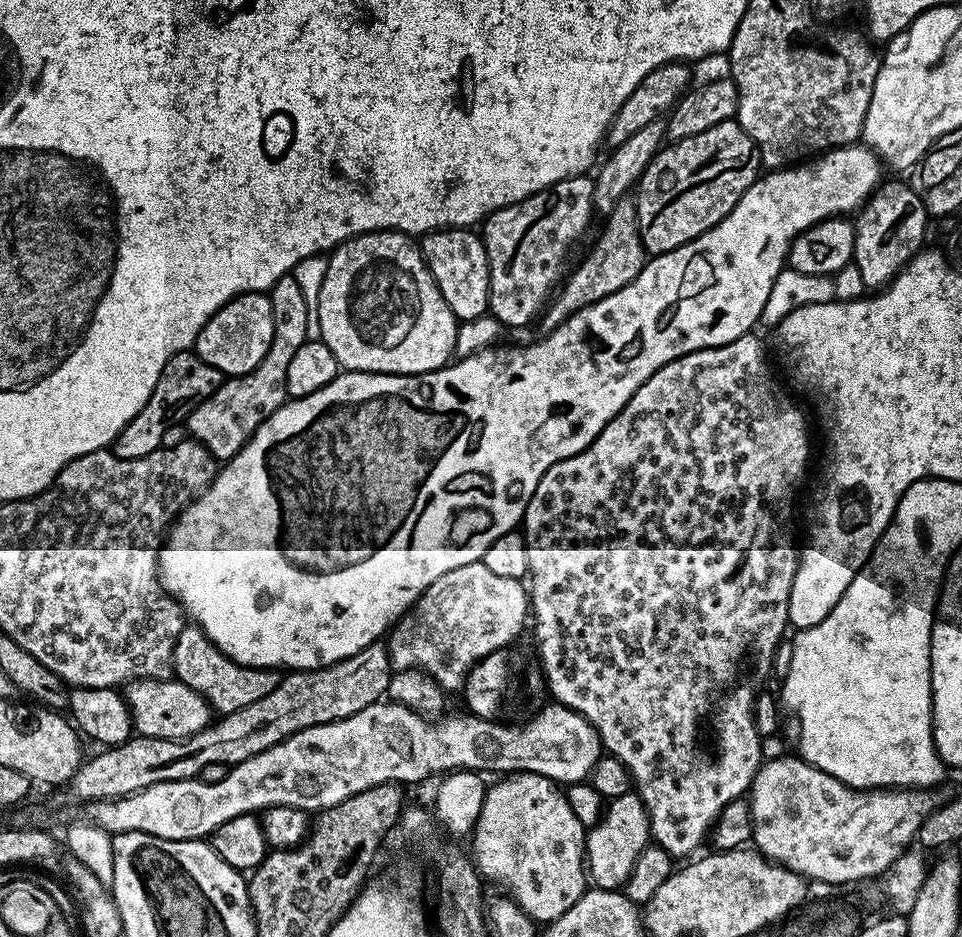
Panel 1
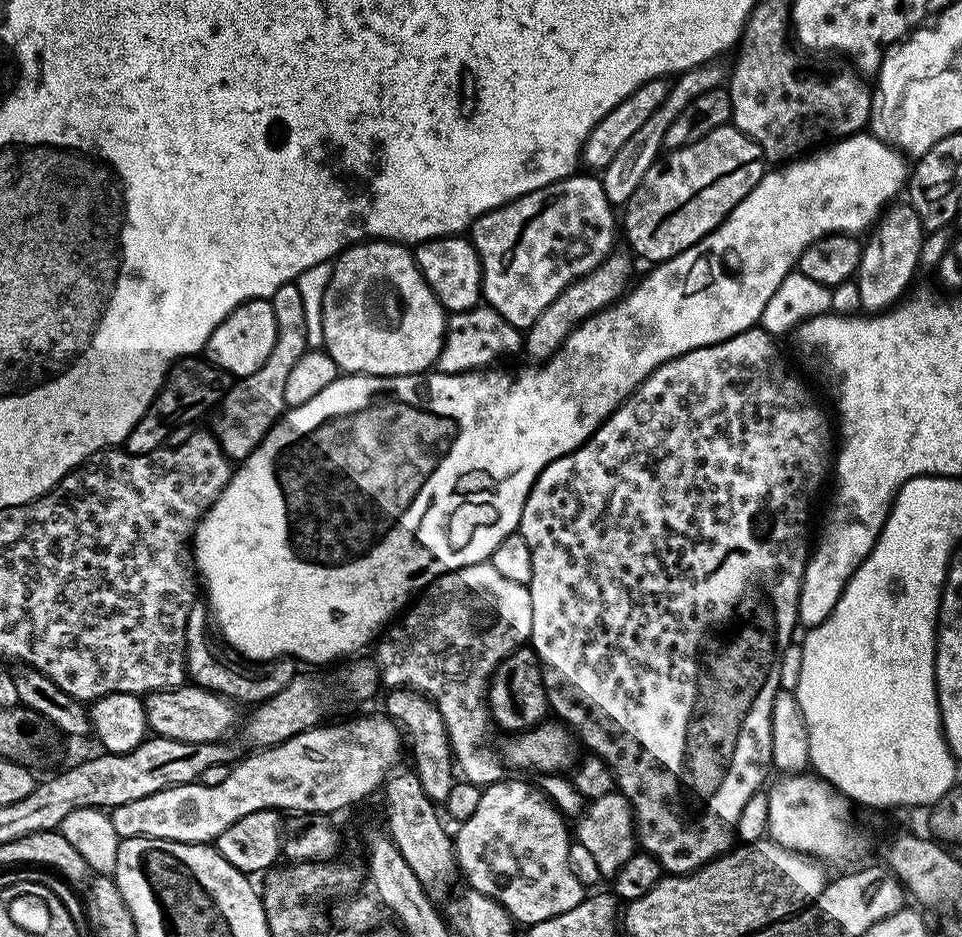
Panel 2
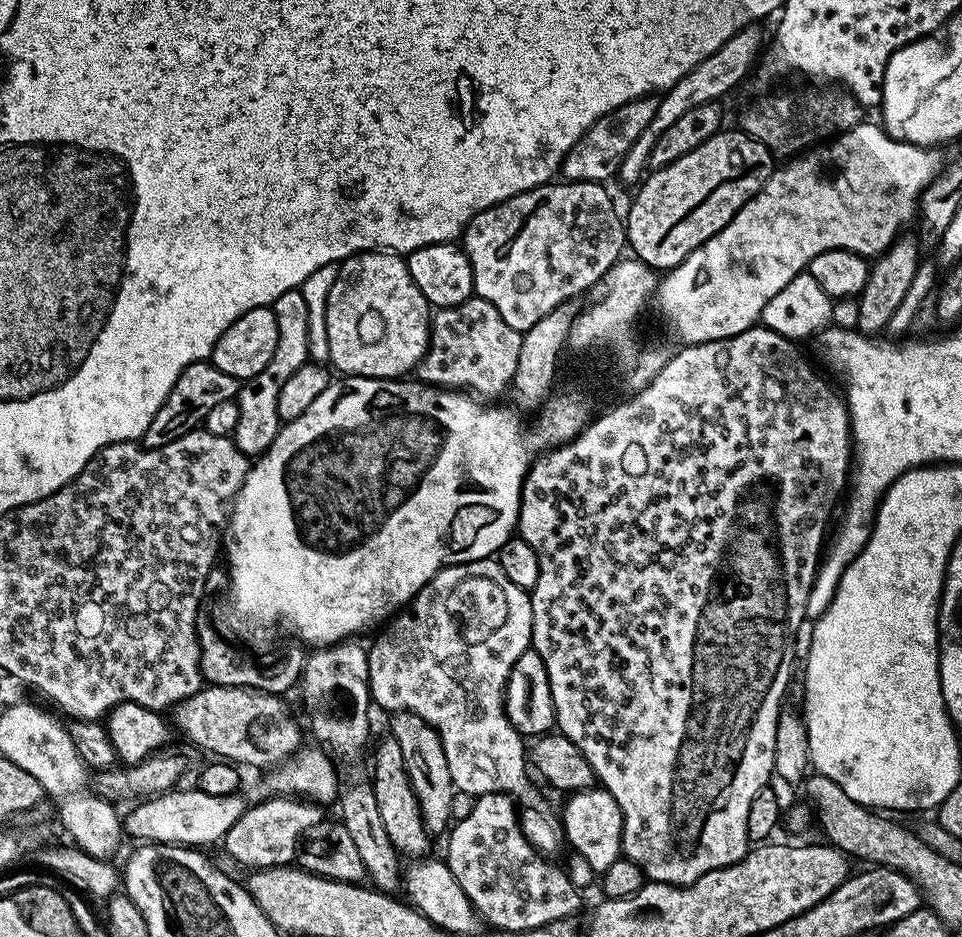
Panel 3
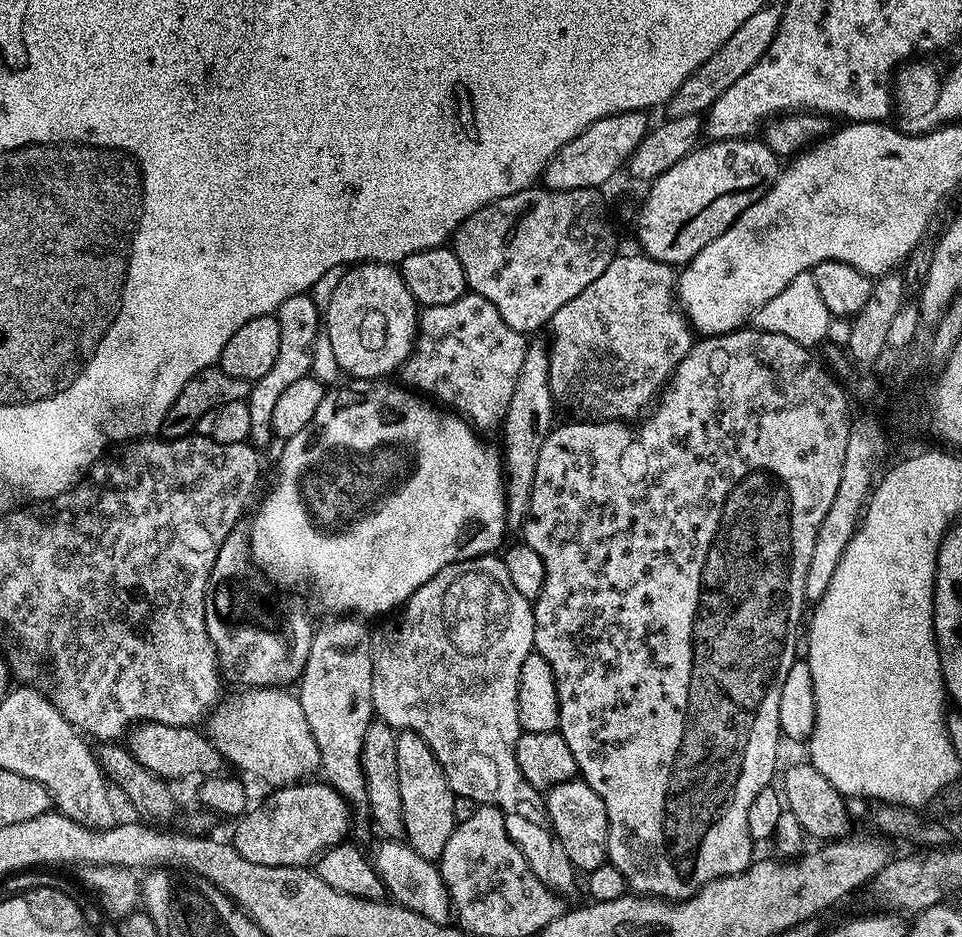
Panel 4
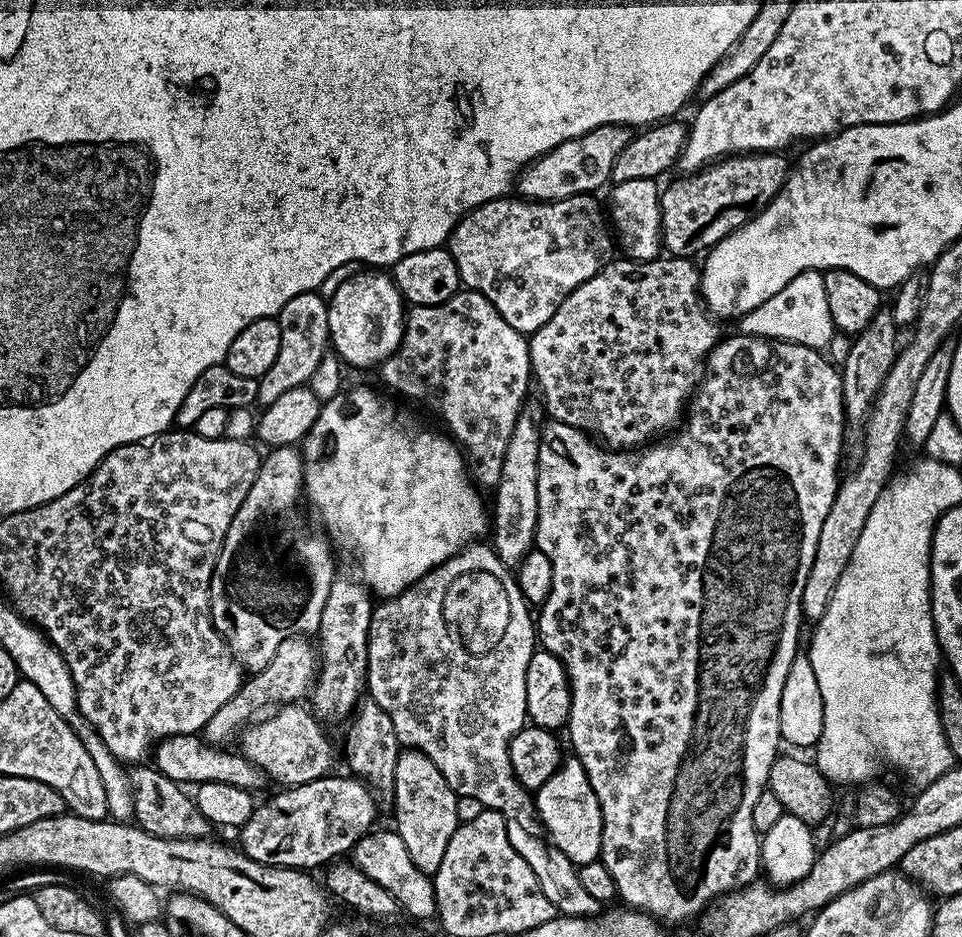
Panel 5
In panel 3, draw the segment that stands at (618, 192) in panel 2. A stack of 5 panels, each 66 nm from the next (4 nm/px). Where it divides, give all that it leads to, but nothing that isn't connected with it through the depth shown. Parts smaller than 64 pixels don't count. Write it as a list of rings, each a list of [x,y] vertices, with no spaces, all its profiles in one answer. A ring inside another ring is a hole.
[[[755,23],[747,24],[745,28],[738,29],[729,40],[722,42],[722,46],[718,46],[718,50],[714,50],[714,54],[702,58],[702,62],[698,62],[698,66],[694,66],[694,70],[687,72],[675,86],[667,89],[659,97],[660,105],[658,110],[654,110],[654,118],[650,118],[650,126],[646,126],[646,130],[642,130],[642,134],[638,134],[638,142],[634,142],[634,146],[630,146],[630,150],[622,158],[618,180],[624,184],[632,184],[631,186],[639,185],[649,171],[648,159],[650,150],[654,150],[656,139],[673,122],[678,122],[678,118],[682,118],[682,114],[686,114],[686,110],[694,110],[694,106],[719,101],[721,99],[719,96],[724,96],[731,88],[738,87],[747,78],[748,71],[751,68],[753,71],[754,65],[761,59],[765,44],[766,36],[764,40],[764,32],[760,26]]]

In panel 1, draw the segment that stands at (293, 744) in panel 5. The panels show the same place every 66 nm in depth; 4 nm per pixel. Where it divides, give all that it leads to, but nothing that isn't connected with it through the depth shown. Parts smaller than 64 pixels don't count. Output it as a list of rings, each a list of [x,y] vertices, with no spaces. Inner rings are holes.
[[[178,679],[133,680],[122,695],[132,711],[132,727],[139,735],[163,740],[185,740],[213,723],[214,713],[202,694],[190,690]]]

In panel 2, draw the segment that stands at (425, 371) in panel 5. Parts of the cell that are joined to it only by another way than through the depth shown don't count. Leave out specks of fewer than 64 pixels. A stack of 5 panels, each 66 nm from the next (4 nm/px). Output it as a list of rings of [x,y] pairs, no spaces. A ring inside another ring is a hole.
[[[477,306],[470,310],[451,313],[444,325],[444,341],[438,354],[435,371],[446,374],[479,372],[491,369],[503,356],[512,356],[522,348],[521,329],[510,326],[498,310],[487,306]]]

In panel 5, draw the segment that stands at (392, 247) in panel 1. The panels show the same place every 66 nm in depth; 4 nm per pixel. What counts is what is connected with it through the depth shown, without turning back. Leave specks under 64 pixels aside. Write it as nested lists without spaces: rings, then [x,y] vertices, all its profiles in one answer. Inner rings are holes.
[[[363,270],[346,278],[338,290],[328,300],[328,338],[335,355],[345,365],[353,364],[356,368],[379,366],[396,348],[404,337],[404,321],[406,319],[406,301],[401,296],[398,286],[391,275],[384,270]]]

